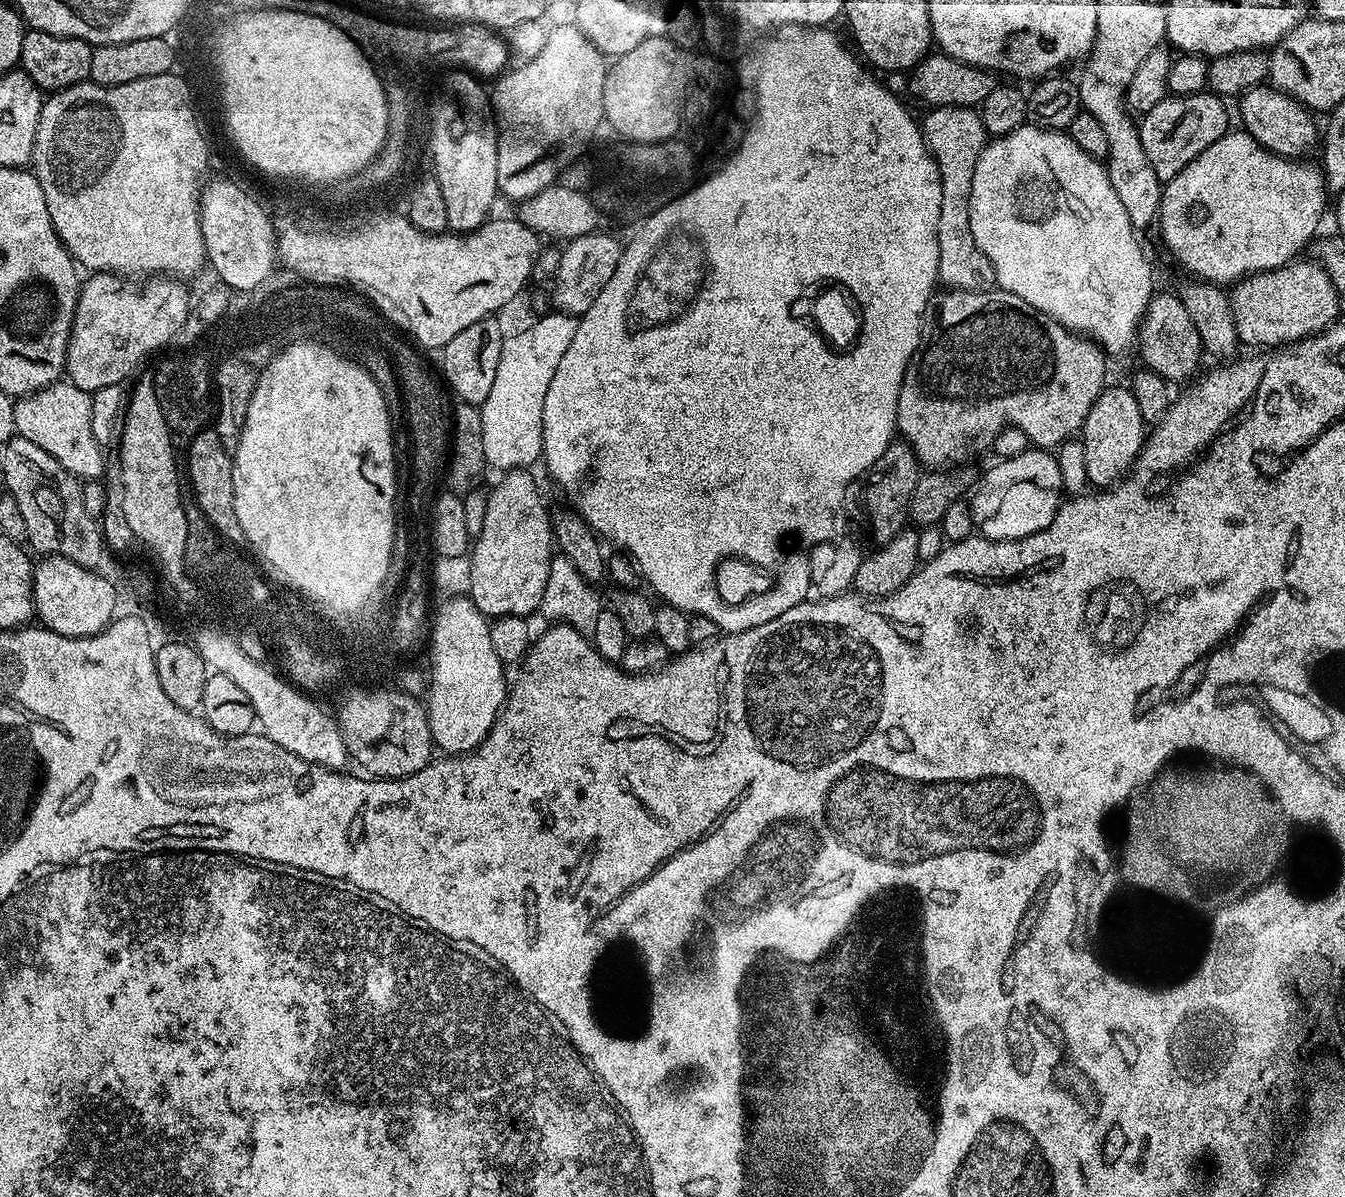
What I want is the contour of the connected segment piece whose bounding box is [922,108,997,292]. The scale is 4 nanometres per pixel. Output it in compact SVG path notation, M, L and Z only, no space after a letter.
M932 108L929 116L922 120L922 131L924 133L924 141L928 143L928 149L932 151L934 162L938 162L938 174L942 178L942 214L938 218L938 274L940 275L939 283L947 286L949 289L958 292L991 292L997 287L996 275L994 274L994 266L990 266L990 258L986 258L986 254L982 254L982 250L978 250L978 246L974 242L974 234L970 231L970 186L974 186L974 170L978 166L978 158L982 154L986 143L986 133L984 123L976 108Z

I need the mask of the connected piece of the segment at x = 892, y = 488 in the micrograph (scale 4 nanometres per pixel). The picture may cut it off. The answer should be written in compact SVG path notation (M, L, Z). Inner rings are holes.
M893 442L874 462L864 484L864 508L868 511L868 524L872 527L872 536L877 545L890 542L909 523L910 502L914 498L914 486L918 486L922 475L922 465L914 450L906 443Z

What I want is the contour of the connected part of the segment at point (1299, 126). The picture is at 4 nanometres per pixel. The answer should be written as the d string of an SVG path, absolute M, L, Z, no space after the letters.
M1271 86L1252 88L1239 97L1240 120L1243 131L1249 132L1263 148L1269 148L1275 156L1289 158L1307 157L1307 152L1318 144L1317 117L1309 109Z

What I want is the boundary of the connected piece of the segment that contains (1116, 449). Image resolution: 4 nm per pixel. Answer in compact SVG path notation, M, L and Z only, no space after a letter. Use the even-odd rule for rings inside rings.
M1105 387L1100 397L1090 406L1082 429L1084 436L1084 472L1088 480L1100 490L1108 490L1120 483L1140 459L1146 447L1146 423L1131 387Z

